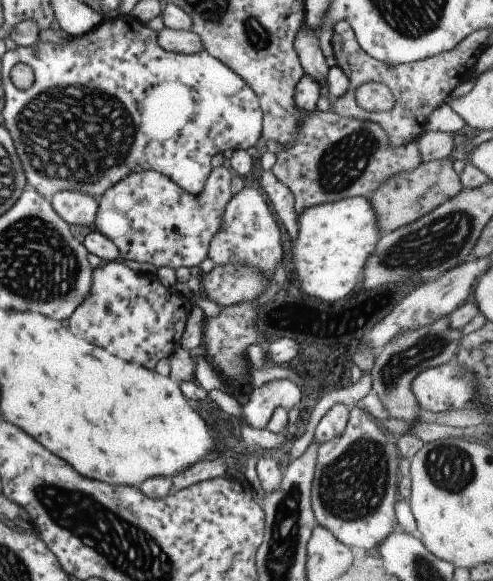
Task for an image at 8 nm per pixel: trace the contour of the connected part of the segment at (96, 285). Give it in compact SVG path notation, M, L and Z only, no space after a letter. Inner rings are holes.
M117 259L94 268L90 294L84 298L82 304L78 304L78 308L68 318L68 330L78 338L105 348L126 362L133 362L148 370L154 370L160 360L168 358L172 352L176 352L181 347L180 340L192 308L190 298L184 296L175 287L166 288L162 286L156 275L139 274L130 269L123 260Z

